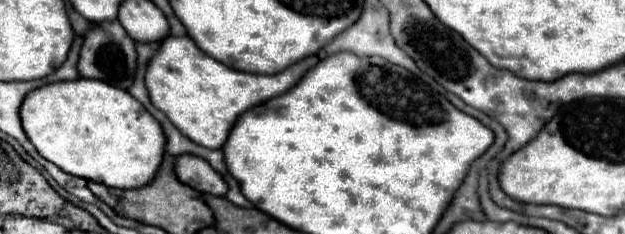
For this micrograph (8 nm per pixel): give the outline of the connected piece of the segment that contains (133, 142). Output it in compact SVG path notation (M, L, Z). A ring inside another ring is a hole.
M83 77L77 81L43 85L31 91L21 105L21 123L35 149L47 161L59 165L59 169L65 173L83 177L87 181L99 181L103 185L111 185L113 189L141 189L147 185L147 181L155 177L155 169L159 169L159 161L163 161L167 145L163 127L139 101L135 101L135 97L119 87Z

